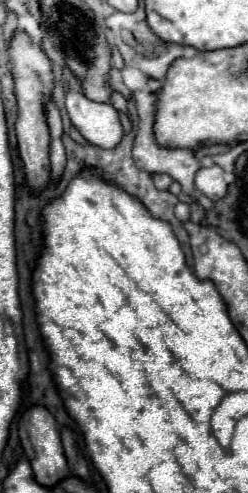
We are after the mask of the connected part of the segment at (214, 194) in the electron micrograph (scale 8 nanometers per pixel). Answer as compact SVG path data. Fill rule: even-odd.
M219 165L213 167L203 167L197 171L195 177L195 187L203 195L207 195L211 201L219 201L227 195L227 181L225 181L225 171Z

